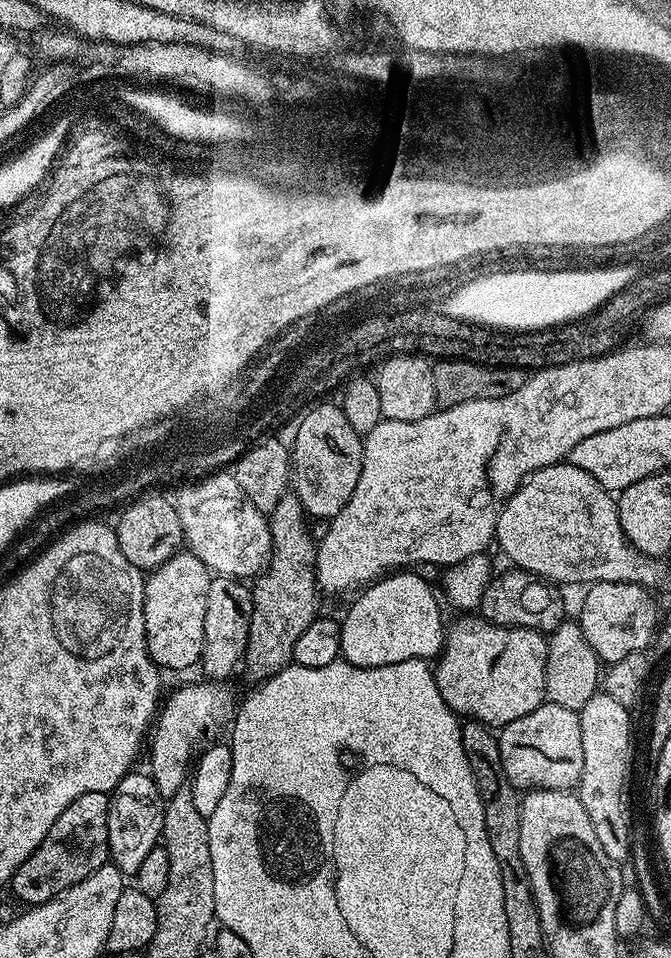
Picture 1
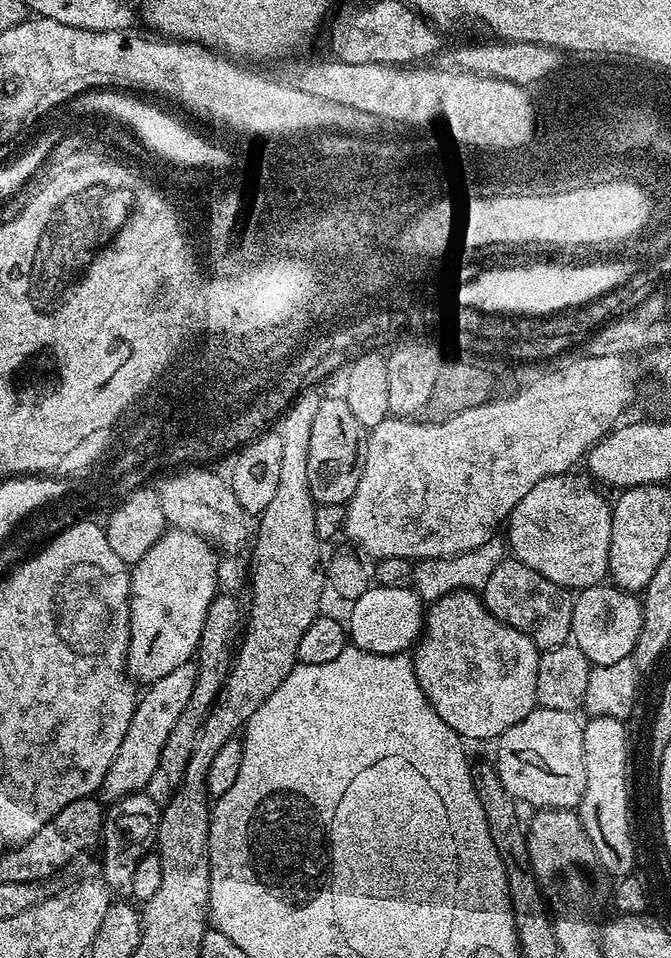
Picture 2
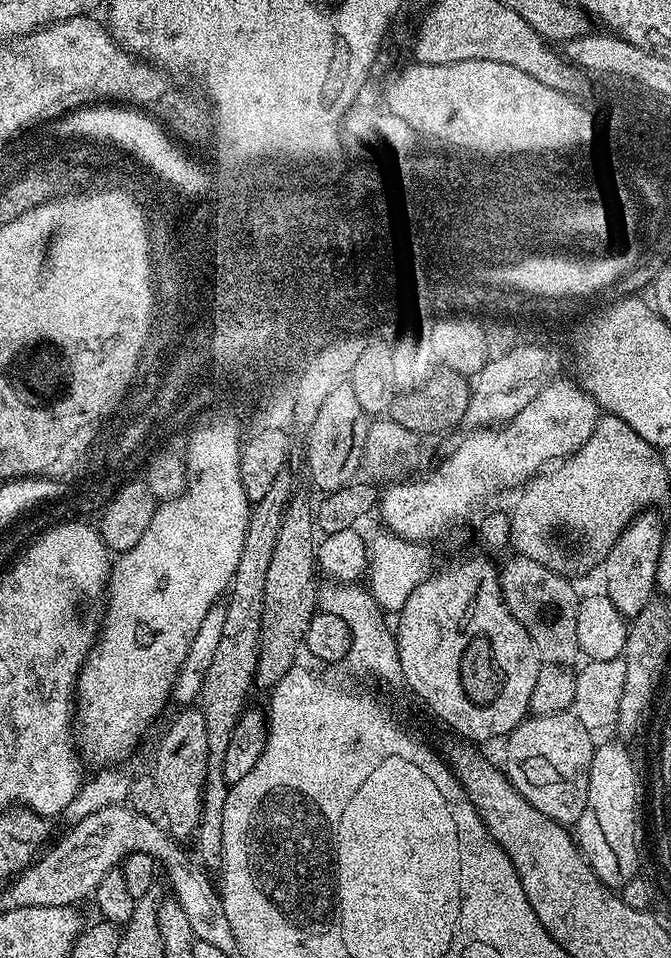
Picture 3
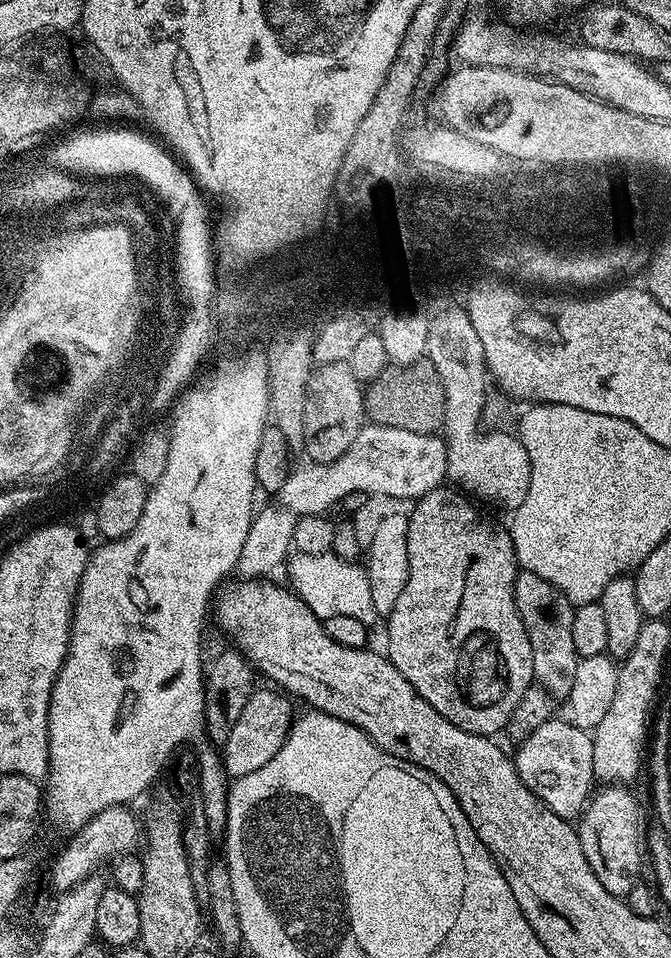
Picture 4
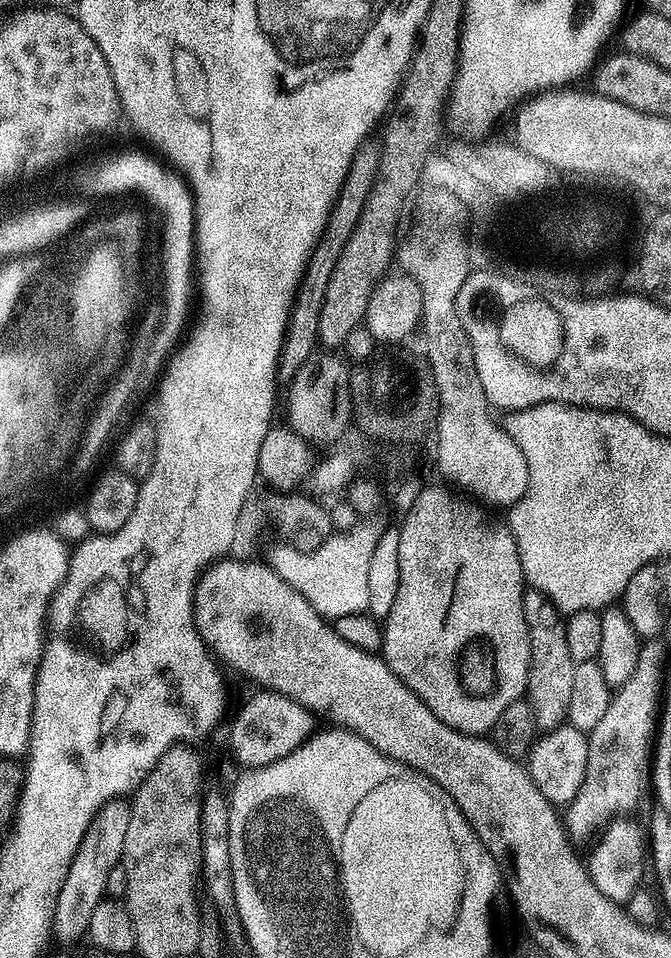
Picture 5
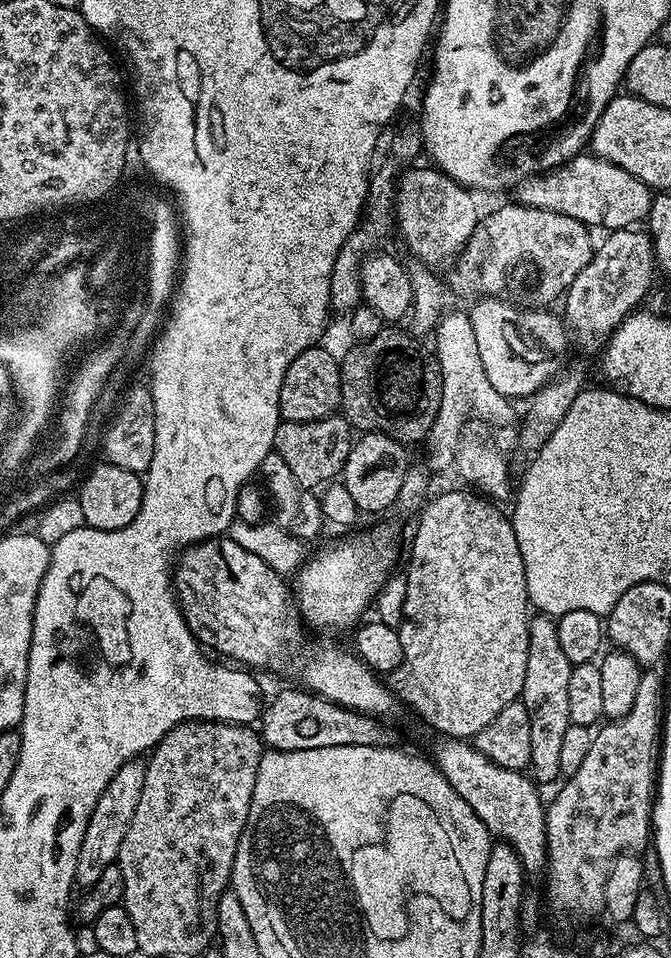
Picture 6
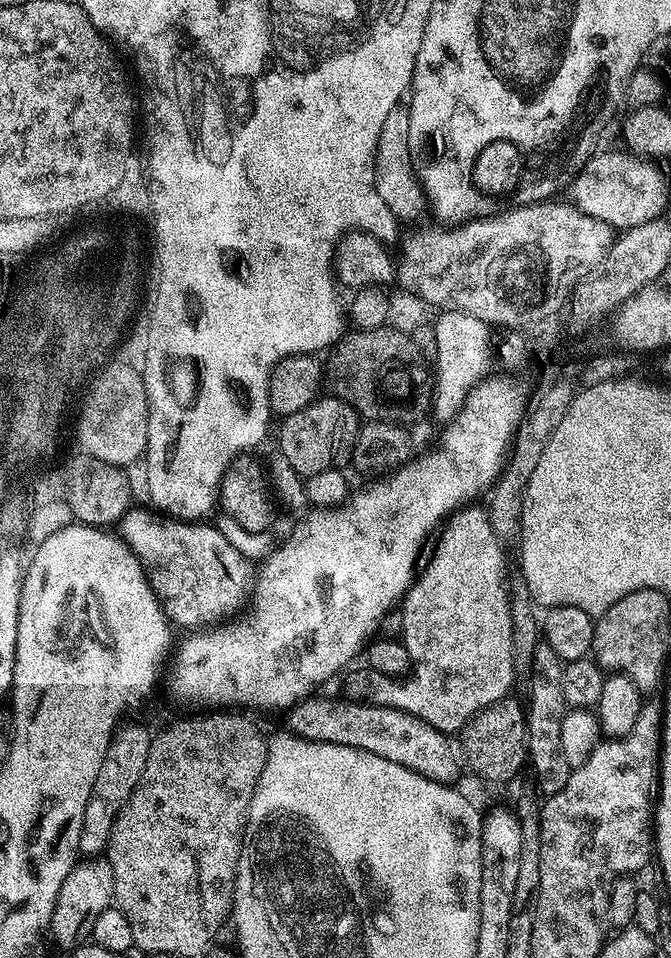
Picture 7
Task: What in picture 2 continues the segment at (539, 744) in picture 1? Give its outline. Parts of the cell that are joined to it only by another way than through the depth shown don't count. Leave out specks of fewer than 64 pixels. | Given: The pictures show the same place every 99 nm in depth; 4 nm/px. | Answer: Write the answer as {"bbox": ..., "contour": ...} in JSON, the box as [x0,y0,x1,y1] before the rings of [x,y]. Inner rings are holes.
{"bbox":[495,707,586,809],"contour":[[[535,707],[522,722],[514,722],[495,741],[496,773],[513,800],[521,805],[533,804],[533,809],[579,809],[586,790],[586,754],[581,717],[566,710]]]}

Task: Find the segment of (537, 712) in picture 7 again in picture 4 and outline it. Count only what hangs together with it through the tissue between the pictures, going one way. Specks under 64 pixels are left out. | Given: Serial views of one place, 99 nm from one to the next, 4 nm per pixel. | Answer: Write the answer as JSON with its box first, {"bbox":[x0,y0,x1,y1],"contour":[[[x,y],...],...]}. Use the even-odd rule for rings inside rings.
{"bbox":[514,570,581,701],"contour":[[[523,570],[516,573],[514,602],[516,603],[518,614],[522,618],[522,626],[526,630],[526,638],[530,638],[532,675],[535,683],[557,701],[567,701],[570,694],[570,685],[574,682],[574,670],[578,670],[578,662],[581,657],[574,650],[574,614],[576,613],[576,608],[572,601],[566,598],[566,594],[562,594],[562,590],[558,590],[558,586],[546,582],[546,578],[538,578],[538,574]]]}

